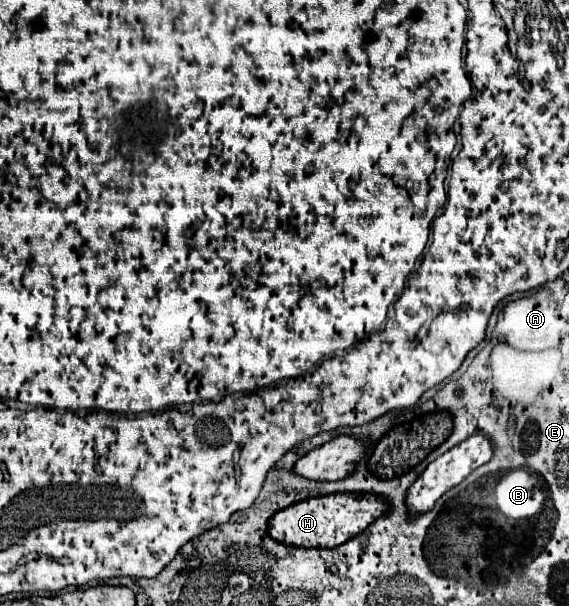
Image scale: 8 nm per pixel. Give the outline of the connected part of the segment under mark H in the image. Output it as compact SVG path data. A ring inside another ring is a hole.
M333 493L327 497L305 499L291 505L289 509L283 509L269 521L269 537L293 547L335 549L357 537L369 523L373 523L373 519L381 517L385 511L387 507L381 503L381 499L363 493Z

